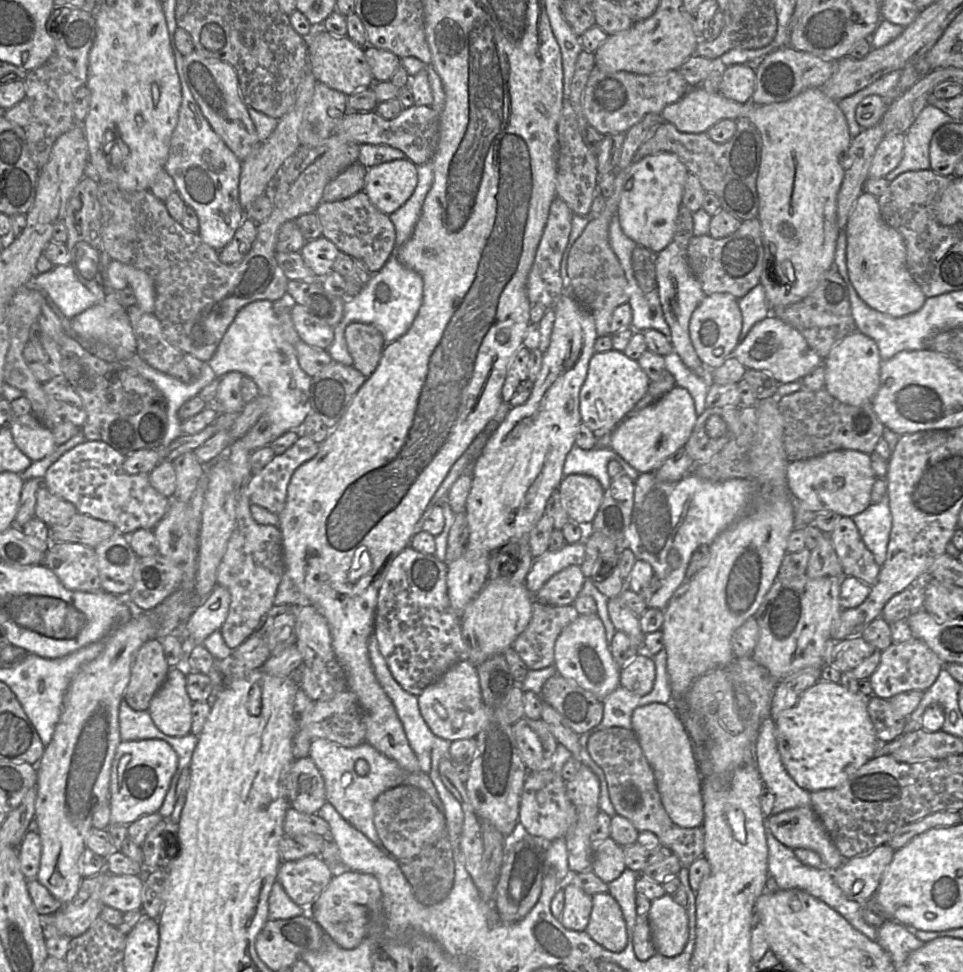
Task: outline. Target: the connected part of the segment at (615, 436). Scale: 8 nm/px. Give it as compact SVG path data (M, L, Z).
M676 385L658 401L619 423L612 430L610 448L639 473L654 472L687 443L697 418L693 397Z

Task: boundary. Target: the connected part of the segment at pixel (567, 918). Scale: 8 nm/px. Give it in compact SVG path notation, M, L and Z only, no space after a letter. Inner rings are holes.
M567 881L563 887L564 909L560 923L571 931L585 931L592 911L592 896Z

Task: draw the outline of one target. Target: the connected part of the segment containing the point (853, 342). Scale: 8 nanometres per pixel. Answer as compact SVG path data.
M856 330L839 341L824 360L826 369L825 389L833 397L848 405L871 404L880 387L882 362L875 341Z

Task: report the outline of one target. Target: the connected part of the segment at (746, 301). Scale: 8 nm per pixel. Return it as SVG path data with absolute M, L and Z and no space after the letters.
M758 283L744 297L738 300L742 313L743 326L739 341L743 341L751 328L759 321L765 319L772 313L772 309L766 300L764 287Z

